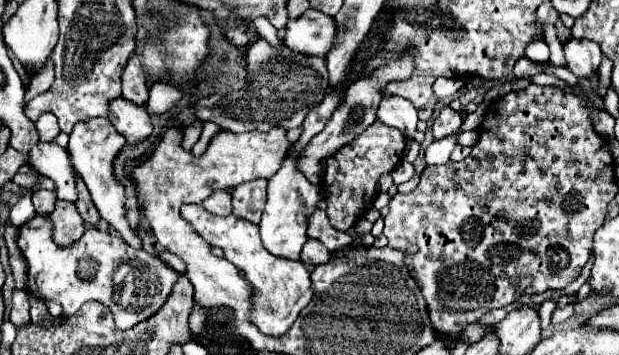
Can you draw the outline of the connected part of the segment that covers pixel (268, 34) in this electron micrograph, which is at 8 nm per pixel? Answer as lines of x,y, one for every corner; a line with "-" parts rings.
260,16
253,20
255,29
257,34
260,37
265,38
271,46
274,46
274,48
280,48
282,46
283,41
278,39
277,37
277,29
270,24
269,20
264,17

